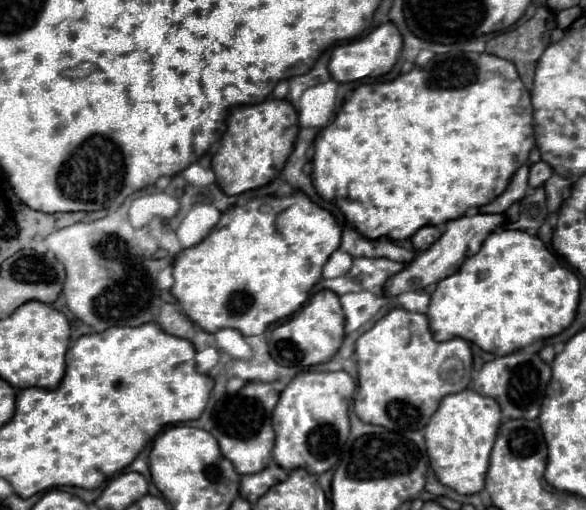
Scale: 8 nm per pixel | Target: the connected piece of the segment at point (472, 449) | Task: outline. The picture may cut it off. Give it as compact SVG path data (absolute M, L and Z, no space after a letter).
M471 388L445 396L437 412L425 426L429 464L437 480L459 494L481 492L485 484L485 472L489 466L489 454L495 444L499 426L501 426L501 410L493 398L481 396Z

